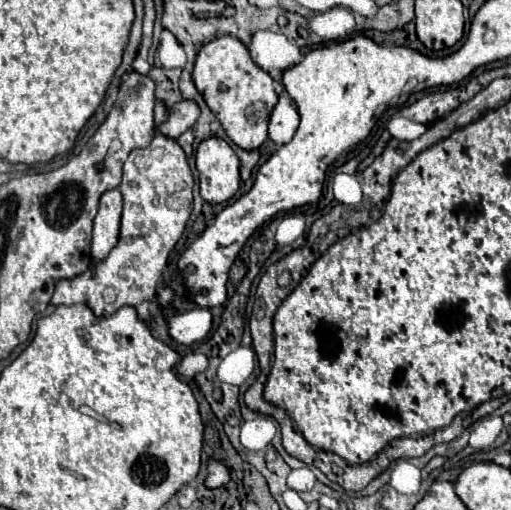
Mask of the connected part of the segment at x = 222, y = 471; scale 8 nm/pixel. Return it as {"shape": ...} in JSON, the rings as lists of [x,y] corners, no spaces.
{"shape":[[[209,460],[209,474],[205,478],[205,486],[215,490],[215,488],[223,488],[227,482],[231,480],[231,474],[229,474],[229,468],[219,462],[219,460]]]}

